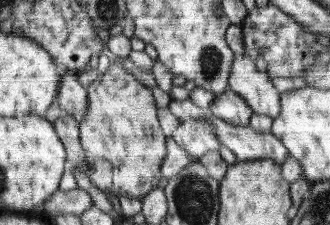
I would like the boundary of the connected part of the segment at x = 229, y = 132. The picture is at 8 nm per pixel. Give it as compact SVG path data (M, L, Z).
M204 116L202 119L214 126L220 146L230 149L240 162L273 159L281 167L290 156L288 149L272 131L259 133L250 125L236 126L214 116Z

